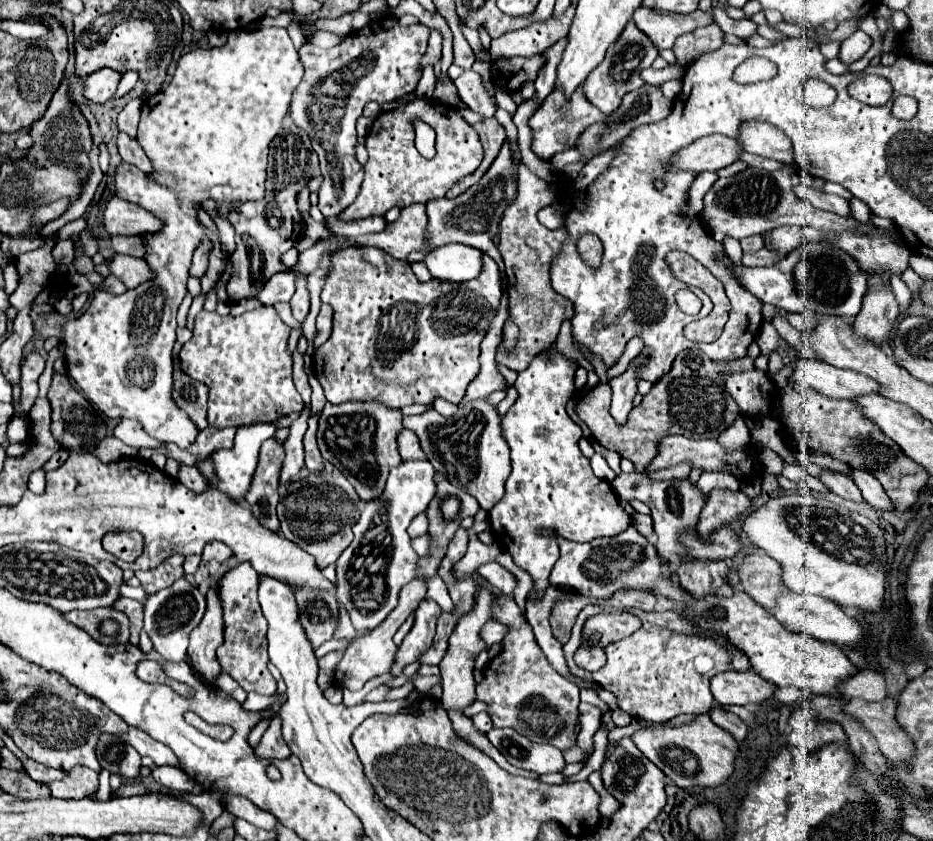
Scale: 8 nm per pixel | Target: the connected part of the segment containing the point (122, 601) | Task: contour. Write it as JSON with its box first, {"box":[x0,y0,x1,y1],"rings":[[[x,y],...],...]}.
{"box":[113,597,143,646],"rings":[[[119,597],[119,600],[114,603],[113,608],[124,612],[129,620],[131,620],[131,638],[129,638],[129,642],[137,646],[139,644],[139,634],[141,634],[141,628],[143,628],[143,605],[139,601]]]}

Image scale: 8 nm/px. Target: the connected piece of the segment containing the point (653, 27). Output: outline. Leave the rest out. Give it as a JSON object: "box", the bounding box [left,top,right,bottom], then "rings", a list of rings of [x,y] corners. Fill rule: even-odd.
{"box":[633,6,713,50],"rings":[[[639,6],[633,14],[633,22],[637,24],[639,30],[643,30],[643,34],[647,34],[647,38],[651,38],[657,50],[671,50],[677,36],[685,32],[693,32],[699,26],[707,26],[713,22],[713,18],[711,18],[711,10],[683,16],[683,14],[669,14]]]}

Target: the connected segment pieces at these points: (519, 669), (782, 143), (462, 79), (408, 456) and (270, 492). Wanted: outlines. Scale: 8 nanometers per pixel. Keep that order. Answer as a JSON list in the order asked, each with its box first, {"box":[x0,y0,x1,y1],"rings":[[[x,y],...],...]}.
[{"box":[477,590,581,750],"rings":[[[495,590],[495,592],[497,592],[499,600],[493,606],[493,614],[495,614],[495,620],[509,626],[509,634],[503,638],[505,648],[501,650],[501,654],[495,656],[493,660],[489,660],[489,666],[483,668],[485,680],[481,684],[477,684],[477,700],[483,700],[489,704],[487,714],[491,716],[495,728],[507,728],[509,726],[509,728],[523,732],[531,742],[553,744],[559,750],[567,750],[567,748],[575,746],[577,734],[581,730],[581,724],[579,724],[579,716],[581,716],[581,712],[579,712],[579,686],[569,682],[567,678],[563,678],[561,674],[557,674],[551,668],[551,664],[547,662],[545,654],[541,652],[541,648],[537,646],[537,642],[533,638],[531,626],[521,618],[521,610],[515,604],[515,600],[505,596],[499,590]]]},{"box":[739,122,795,164],"rings":[[[745,122],[739,134],[745,150],[757,156],[765,156],[783,164],[795,162],[795,150],[791,140],[775,126],[765,122]]]},{"box":[455,70,497,118],"rings":[[[467,70],[463,72],[457,80],[455,80],[455,86],[459,90],[459,96],[461,100],[473,110],[473,112],[479,112],[483,114],[485,118],[493,116],[493,112],[497,110],[497,104],[493,102],[491,94],[487,94],[483,90],[483,82],[481,82],[481,76],[473,70]]]},{"box":[399,430,427,462],"rings":[[[401,430],[399,432],[399,454],[403,462],[409,460],[427,460],[427,456],[421,450],[419,438],[411,430]]]},{"box":[247,438,283,530],"rings":[[[269,438],[263,442],[261,452],[259,452],[259,464],[253,476],[253,484],[251,490],[247,492],[247,504],[251,504],[253,514],[259,518],[259,522],[269,528],[269,530],[279,530],[279,520],[277,520],[277,512],[275,506],[279,502],[279,470],[283,468],[283,442],[279,442],[277,438]]]}]

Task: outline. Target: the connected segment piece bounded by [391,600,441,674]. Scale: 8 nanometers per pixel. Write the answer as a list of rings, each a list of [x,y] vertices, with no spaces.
[[[423,600],[419,604],[417,614],[415,614],[415,624],[413,624],[411,632],[405,636],[403,644],[399,646],[395,666],[391,668],[393,674],[401,674],[401,670],[407,664],[417,662],[417,658],[431,646],[433,634],[435,634],[435,622],[437,622],[439,614],[441,614],[441,608],[437,606],[437,602]]]

